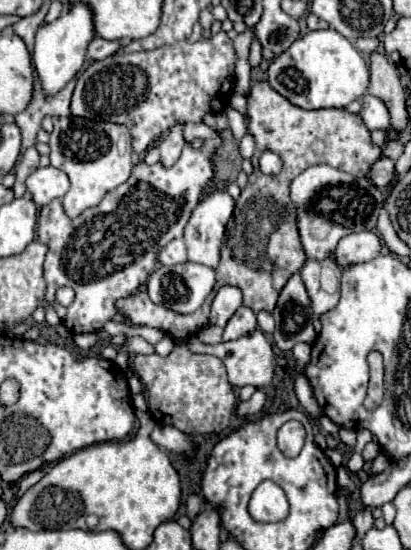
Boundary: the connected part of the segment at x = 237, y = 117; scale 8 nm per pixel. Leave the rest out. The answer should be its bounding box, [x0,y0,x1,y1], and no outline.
[222,105,246,140]

